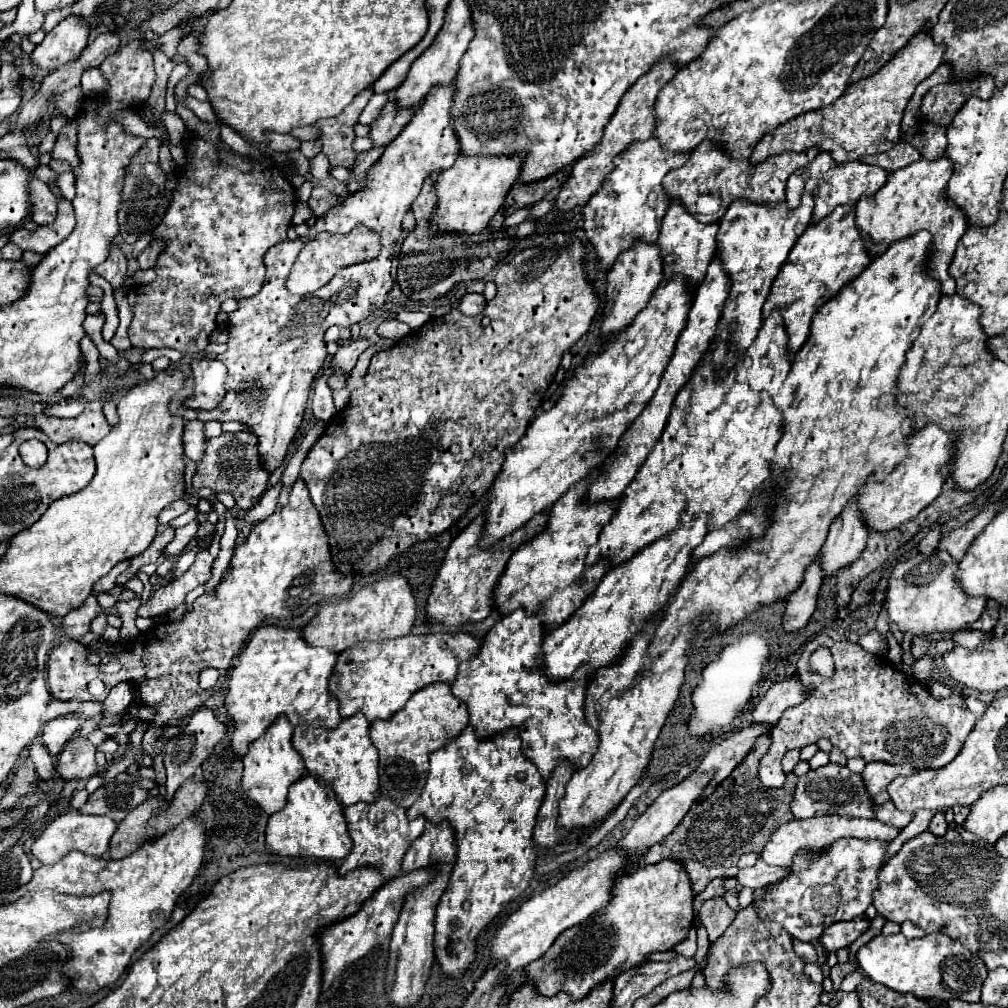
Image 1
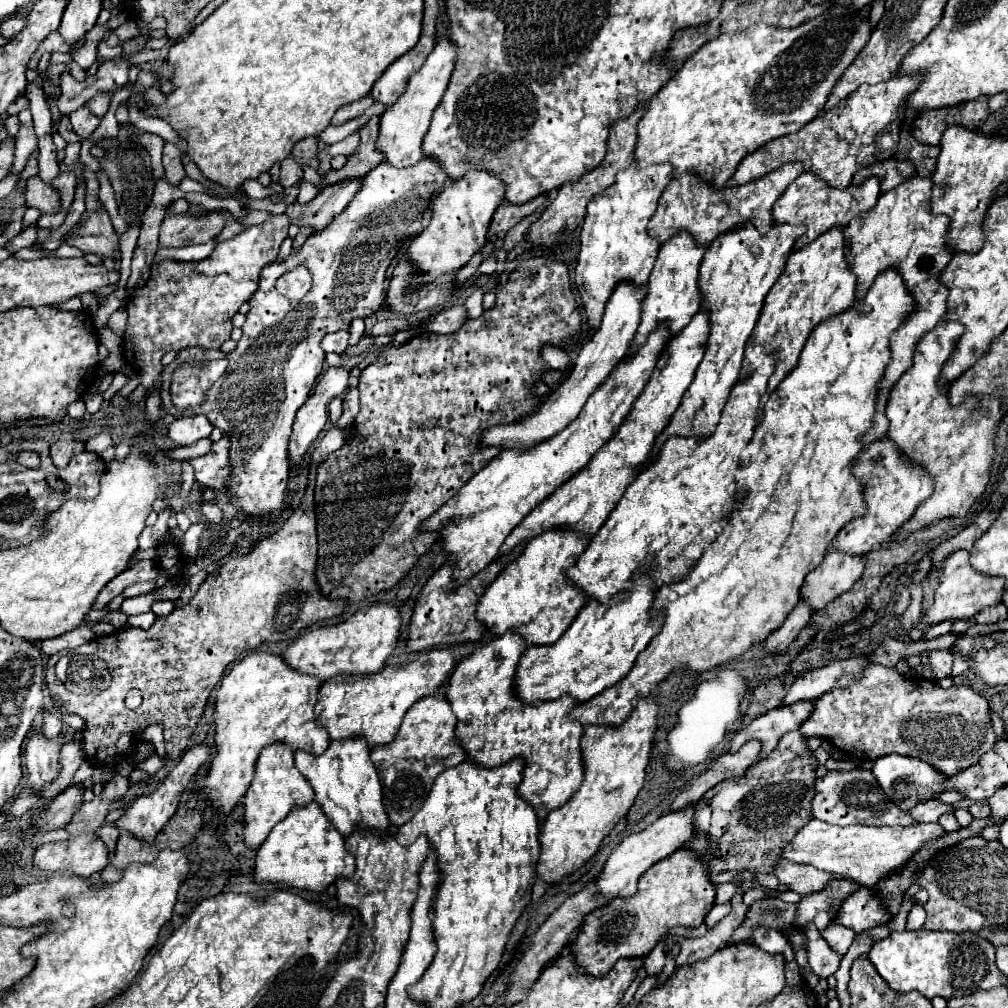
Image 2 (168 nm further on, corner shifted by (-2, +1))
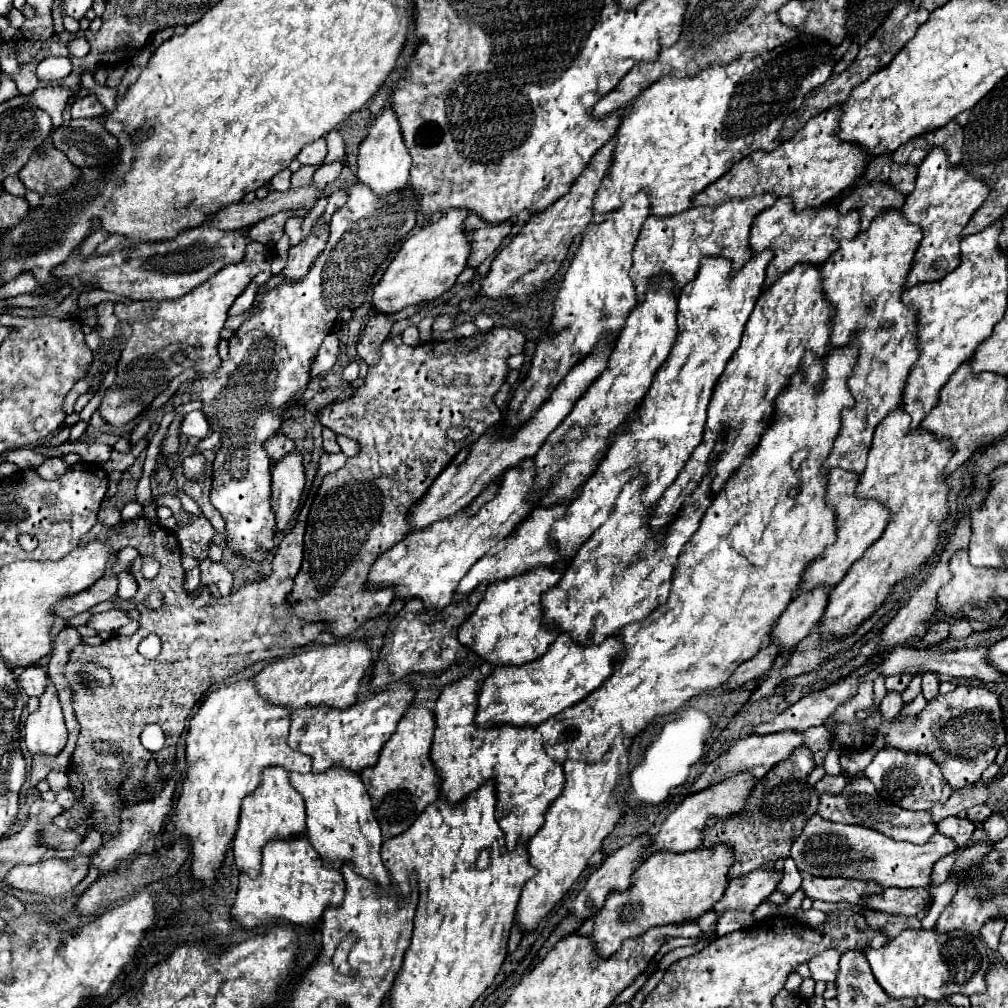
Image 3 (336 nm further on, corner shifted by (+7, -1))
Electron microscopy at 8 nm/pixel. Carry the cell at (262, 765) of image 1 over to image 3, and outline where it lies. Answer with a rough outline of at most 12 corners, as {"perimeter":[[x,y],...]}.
{"perimeter":[[265,768],[241,806],[235,864],[255,878],[271,840],[305,832],[305,802]]}

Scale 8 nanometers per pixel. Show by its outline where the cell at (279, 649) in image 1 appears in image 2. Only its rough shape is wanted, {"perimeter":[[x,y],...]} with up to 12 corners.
{"perimeter":[[246,654],[216,692],[216,758],[200,788],[230,810],[260,750],[322,754],[320,680]]}

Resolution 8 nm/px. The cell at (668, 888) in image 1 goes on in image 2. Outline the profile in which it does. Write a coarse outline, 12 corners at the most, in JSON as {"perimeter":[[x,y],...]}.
{"perimeter":[[680,848],[632,898],[590,912],[566,948],[602,978],[674,926],[698,928],[716,886]]}

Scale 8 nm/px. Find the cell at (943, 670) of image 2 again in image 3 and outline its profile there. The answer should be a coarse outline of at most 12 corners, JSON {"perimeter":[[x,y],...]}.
{"perimeter":[[935,674],[923,676],[923,696],[931,702],[939,694]]}

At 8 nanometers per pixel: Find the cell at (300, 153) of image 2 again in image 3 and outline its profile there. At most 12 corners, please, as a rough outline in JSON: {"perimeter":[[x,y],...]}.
{"perimeter":[[325,138],[299,152],[301,164],[319,164],[327,156]]}

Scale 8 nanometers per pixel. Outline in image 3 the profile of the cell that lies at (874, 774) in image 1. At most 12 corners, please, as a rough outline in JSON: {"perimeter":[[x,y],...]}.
{"perimeter":[[883,748],[865,776],[907,810],[947,802],[953,788],[919,752]]}

